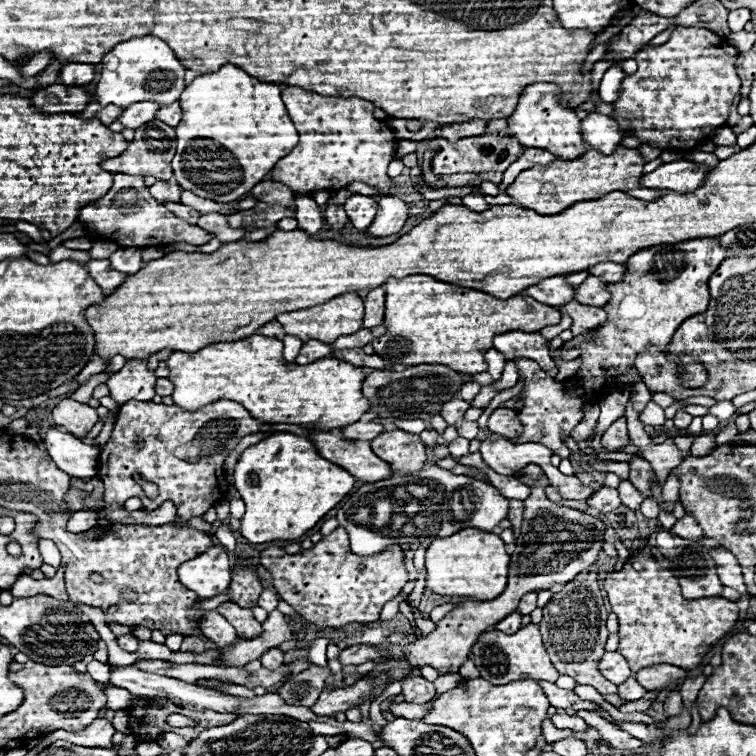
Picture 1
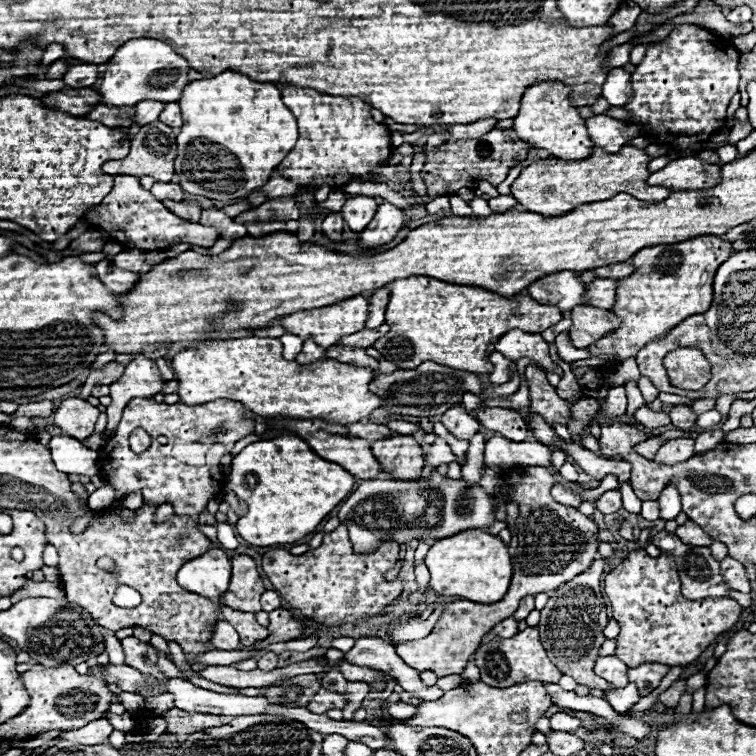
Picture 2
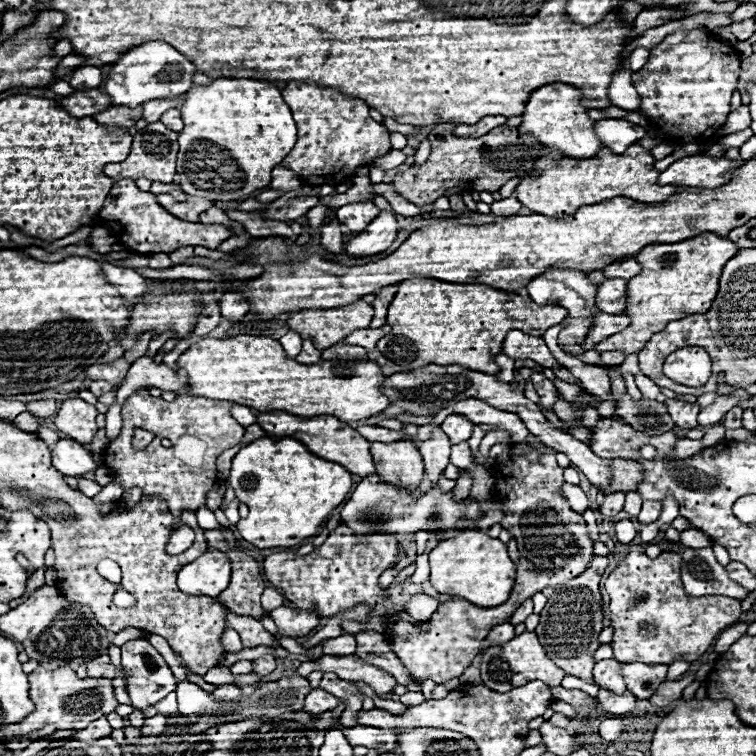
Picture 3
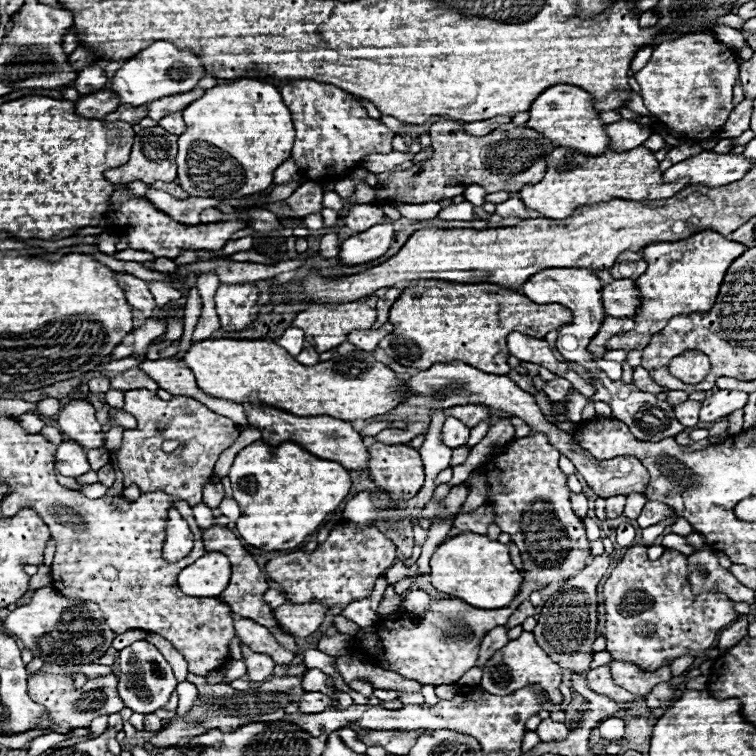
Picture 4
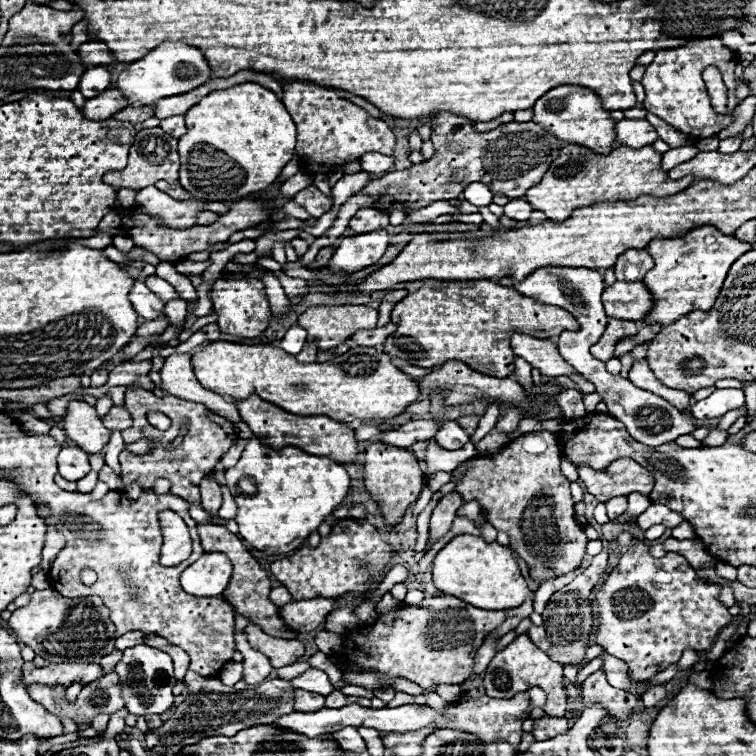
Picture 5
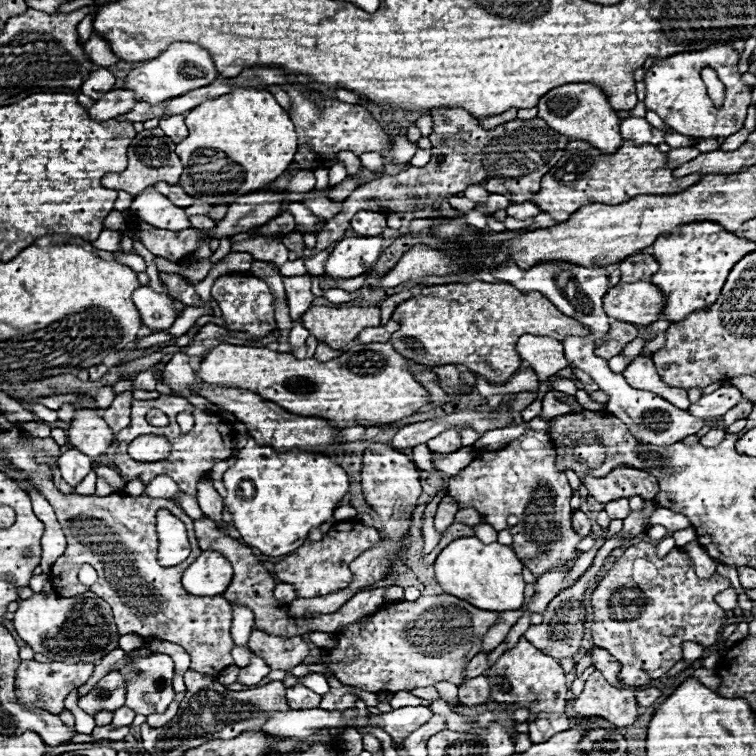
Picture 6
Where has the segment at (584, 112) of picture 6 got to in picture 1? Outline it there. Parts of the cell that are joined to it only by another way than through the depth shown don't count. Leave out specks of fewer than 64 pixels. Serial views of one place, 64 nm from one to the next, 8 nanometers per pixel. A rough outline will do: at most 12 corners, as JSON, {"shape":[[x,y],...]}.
{"shape":[[558,84],[524,88],[508,130],[564,160],[586,152]]}

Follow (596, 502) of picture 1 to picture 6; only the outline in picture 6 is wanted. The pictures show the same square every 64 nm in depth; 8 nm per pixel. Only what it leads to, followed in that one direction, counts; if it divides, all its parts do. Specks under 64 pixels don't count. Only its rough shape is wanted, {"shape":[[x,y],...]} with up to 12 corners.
{"shape":[[612,500],[604,510],[612,520],[624,520],[630,514],[628,500]]}

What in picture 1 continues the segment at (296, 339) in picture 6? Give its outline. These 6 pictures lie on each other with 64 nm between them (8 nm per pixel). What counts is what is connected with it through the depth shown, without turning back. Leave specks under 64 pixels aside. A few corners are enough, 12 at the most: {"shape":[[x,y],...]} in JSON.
{"shape":[[288,336],[284,342],[284,360],[294,362],[304,342]]}

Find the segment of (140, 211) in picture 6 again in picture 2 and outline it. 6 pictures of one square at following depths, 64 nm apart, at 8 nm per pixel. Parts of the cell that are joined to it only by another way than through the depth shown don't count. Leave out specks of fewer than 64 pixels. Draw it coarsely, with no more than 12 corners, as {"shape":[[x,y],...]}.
{"shape":[[164,198],[168,210],[184,220],[198,222],[202,206]]}

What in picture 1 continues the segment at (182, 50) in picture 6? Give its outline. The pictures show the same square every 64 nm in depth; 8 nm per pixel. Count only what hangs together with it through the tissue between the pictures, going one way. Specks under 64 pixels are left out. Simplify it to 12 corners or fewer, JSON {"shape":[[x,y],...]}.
{"shape":[[156,36],[102,58],[96,100],[172,104],[186,88],[180,60]]}

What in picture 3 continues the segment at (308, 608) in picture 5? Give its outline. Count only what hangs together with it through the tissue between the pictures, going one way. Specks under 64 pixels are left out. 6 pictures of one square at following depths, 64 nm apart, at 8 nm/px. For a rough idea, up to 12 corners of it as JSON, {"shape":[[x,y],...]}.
{"shape":[[272,610],[280,634],[308,636],[320,624],[316,610]]}

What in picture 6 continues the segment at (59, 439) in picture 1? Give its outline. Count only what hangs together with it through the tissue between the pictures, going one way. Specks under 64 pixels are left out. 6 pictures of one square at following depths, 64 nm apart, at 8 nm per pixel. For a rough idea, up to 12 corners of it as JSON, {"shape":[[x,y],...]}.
{"shape":[[76,448],[58,458],[62,478],[78,486],[92,470],[92,458]]}

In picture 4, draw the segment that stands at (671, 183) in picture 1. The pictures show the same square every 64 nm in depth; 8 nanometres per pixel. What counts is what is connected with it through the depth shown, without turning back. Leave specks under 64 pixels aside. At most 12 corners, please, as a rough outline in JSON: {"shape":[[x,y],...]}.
{"shape":[[700,152],[664,172],[664,180],[726,186],[754,160],[742,154]]}

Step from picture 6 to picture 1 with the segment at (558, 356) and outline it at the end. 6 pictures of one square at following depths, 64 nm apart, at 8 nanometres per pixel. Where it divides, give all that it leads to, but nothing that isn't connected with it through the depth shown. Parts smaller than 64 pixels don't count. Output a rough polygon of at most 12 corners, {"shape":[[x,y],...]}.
{"shape":[[504,332],[494,348],[508,360],[530,358],[550,378],[558,368],[540,334]]}

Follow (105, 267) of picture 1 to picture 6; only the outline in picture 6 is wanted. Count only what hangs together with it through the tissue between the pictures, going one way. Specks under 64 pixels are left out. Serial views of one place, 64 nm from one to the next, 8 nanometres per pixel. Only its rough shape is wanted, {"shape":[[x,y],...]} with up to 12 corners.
{"shape":[[148,286],[134,290],[132,300],[144,326],[166,332],[178,316],[168,294]]}

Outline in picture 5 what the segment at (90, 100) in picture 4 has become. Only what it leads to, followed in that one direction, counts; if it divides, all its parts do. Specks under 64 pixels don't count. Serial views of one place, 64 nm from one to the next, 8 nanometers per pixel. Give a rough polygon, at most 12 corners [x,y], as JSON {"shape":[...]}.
{"shape":[[104,90],[82,112],[108,120],[126,106],[122,92]]}

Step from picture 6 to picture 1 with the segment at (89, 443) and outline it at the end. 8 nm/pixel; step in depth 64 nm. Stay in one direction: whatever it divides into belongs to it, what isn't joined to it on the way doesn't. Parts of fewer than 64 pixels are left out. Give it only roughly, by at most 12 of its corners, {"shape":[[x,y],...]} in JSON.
{"shape":[[64,398],[52,410],[58,426],[84,438],[98,422],[88,404]]}

